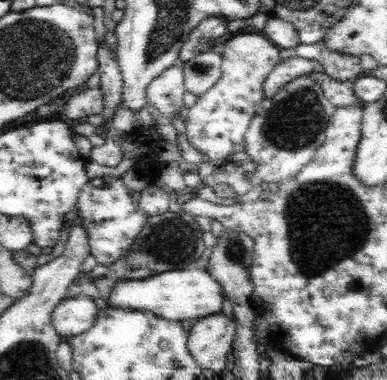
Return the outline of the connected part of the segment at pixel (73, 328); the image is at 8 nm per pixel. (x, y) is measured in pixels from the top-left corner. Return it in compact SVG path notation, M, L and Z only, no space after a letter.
M88 296L65 297L51 314L53 329L59 337L75 337L95 324L97 308Z

